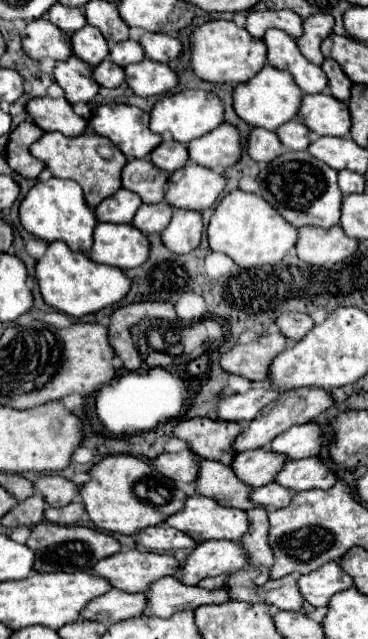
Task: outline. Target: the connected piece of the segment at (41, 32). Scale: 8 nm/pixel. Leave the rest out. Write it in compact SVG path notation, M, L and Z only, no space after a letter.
M46 18L28 22L20 38L24 52L34 60L42 60L42 58L66 60L72 54L68 36L60 28L50 24Z

